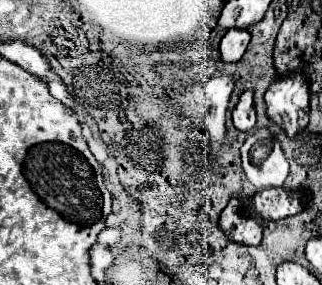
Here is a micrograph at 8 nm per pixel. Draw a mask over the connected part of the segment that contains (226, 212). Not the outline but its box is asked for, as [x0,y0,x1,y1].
[219,197,263,245]

